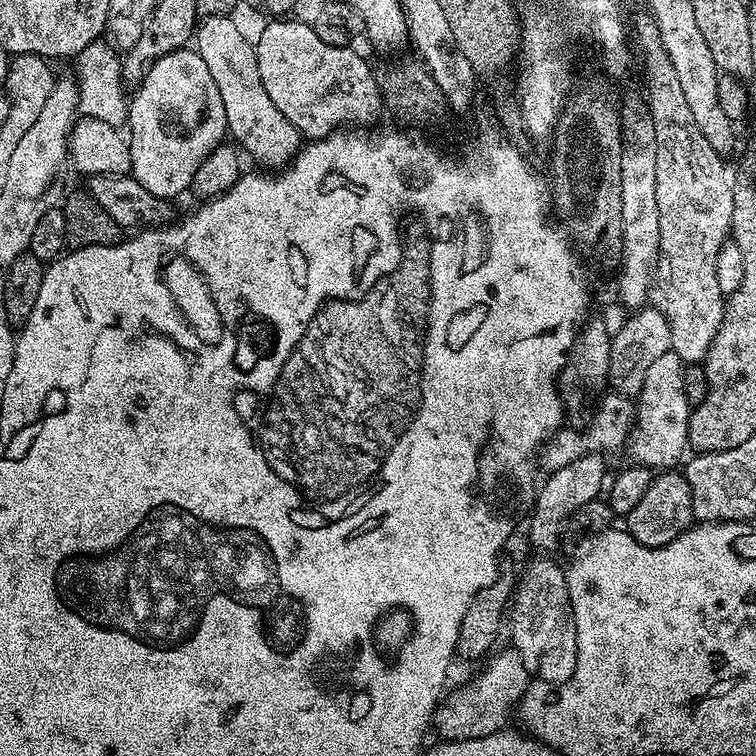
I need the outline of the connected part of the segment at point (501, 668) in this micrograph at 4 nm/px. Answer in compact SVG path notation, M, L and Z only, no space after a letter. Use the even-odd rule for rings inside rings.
M497 651L487 661L489 664L481 670L480 677L469 688L458 689L452 697L449 695L437 707L434 717L434 732L440 735L441 741L469 740L489 736L501 731L507 725L504 723L511 716L513 719L514 713L528 689L530 673L528 665L516 651L499 652Z

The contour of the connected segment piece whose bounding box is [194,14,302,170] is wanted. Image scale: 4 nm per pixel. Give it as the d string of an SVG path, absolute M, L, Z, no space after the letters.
M205 15L199 21L194 32L194 48L199 52L202 62L206 62L206 70L210 70L210 78L214 78L214 86L218 86L218 94L222 94L222 106L226 110L228 123L227 135L245 153L248 152L257 160L264 170L280 170L292 163L296 153L302 147L302 137L293 124L282 118L282 110L270 102L270 94L266 94L266 86L262 86L262 78L258 74L256 50L251 39L244 37L244 32L232 21L231 15Z

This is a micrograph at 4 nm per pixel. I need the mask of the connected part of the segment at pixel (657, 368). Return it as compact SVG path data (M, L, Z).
M670 350L666 354L661 354L646 373L646 382L636 404L632 435L628 437L626 445L626 452L633 456L632 460L637 465L653 470L672 470L685 459L684 448L689 447L688 419L693 406L688 402L684 371L684 361L678 358L676 352Z

